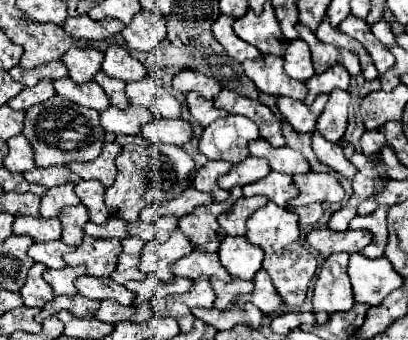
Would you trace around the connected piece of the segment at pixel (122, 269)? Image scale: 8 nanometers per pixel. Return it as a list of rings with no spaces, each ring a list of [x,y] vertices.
[[[125,238],[121,240],[123,252],[119,256],[119,264],[113,272],[113,280],[117,284],[125,284],[127,280],[145,280],[145,274],[139,272],[139,258],[143,250],[143,240],[137,238]]]

